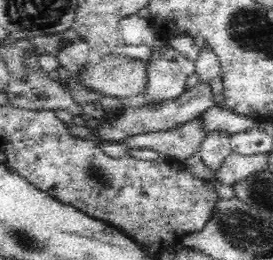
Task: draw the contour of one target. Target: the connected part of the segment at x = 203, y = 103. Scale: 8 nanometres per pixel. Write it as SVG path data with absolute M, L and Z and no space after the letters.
M201 81L195 84L195 86L191 86L177 100L169 100L169 102L163 103L161 107L156 107L155 109L151 109L151 107L149 109L147 107L135 108L134 105L127 103L125 104L124 112L117 120L108 123L105 121L99 130L95 130L95 133L99 135L100 142L102 143L106 140L118 142L119 139L124 139L128 136L155 132L159 129L169 130L169 128L175 128L179 124L185 124L187 121L202 116L205 112L217 107L217 96L215 96L215 92L213 92L209 81Z

